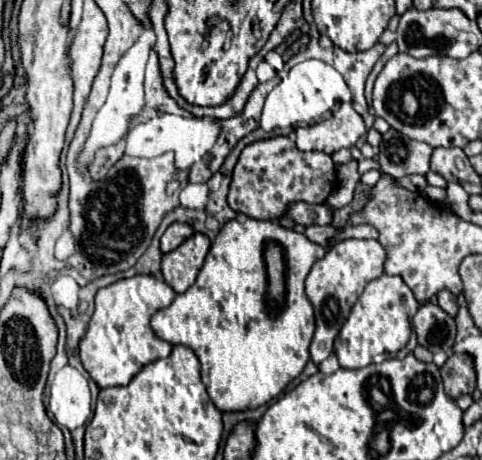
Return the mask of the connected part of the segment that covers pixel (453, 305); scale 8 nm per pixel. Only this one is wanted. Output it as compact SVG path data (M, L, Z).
M443 290L443 292L439 292L439 294L437 294L437 300L439 300L439 306L441 306L441 310L443 310L443 312L447 312L451 318L455 318L455 316L457 316L459 306L457 306L457 298L455 298L455 294L451 294L451 292Z

